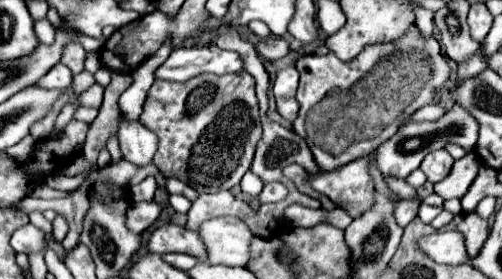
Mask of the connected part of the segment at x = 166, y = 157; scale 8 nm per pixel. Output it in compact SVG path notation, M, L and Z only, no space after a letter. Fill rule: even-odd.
M246 72L226 76L200 74L180 84L154 80L140 122L160 140L154 156L158 170L164 176L186 182L200 194L236 186L250 170L256 144L262 138L254 78Z

